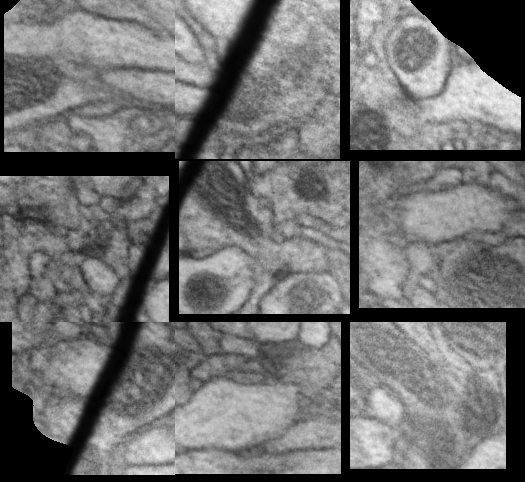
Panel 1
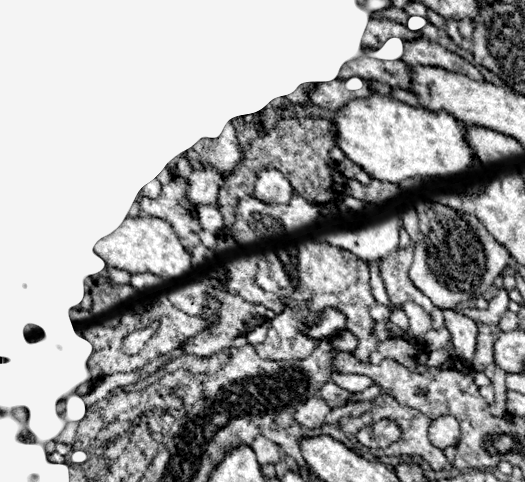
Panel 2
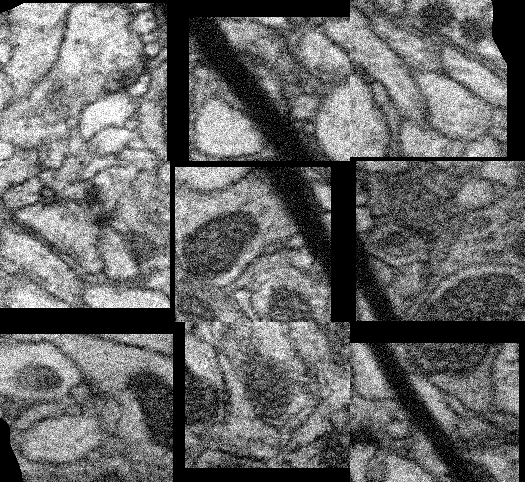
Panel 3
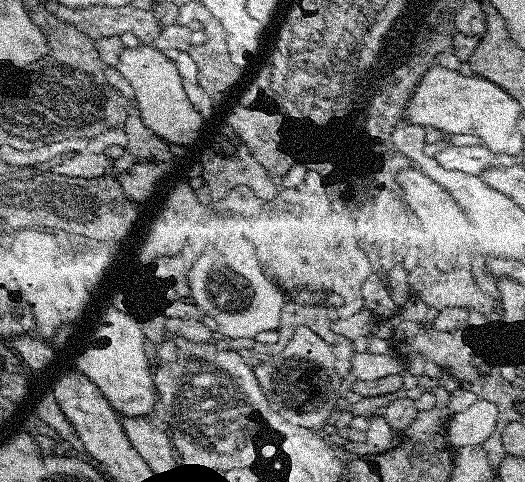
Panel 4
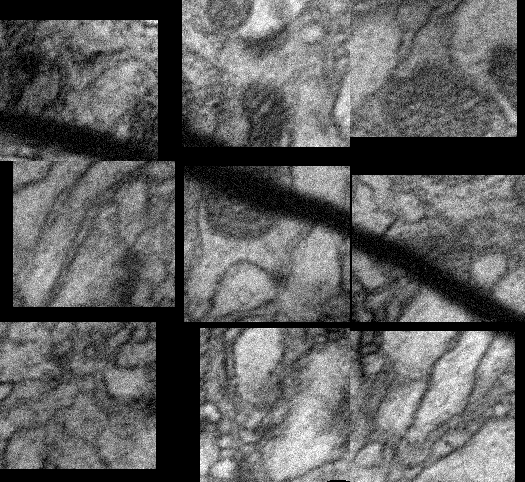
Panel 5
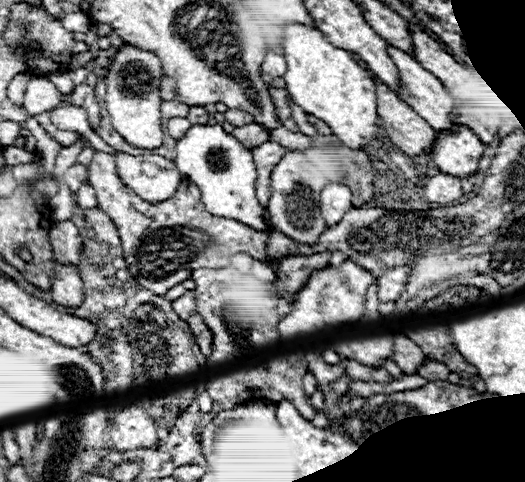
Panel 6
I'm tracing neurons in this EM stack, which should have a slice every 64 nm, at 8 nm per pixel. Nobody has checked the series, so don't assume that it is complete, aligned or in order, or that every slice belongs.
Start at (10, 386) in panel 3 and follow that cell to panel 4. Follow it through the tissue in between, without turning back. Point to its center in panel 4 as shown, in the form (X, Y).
(468, 160)

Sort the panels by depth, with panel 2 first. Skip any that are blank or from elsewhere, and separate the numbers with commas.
2, 4, 1, 6, 5, 3

